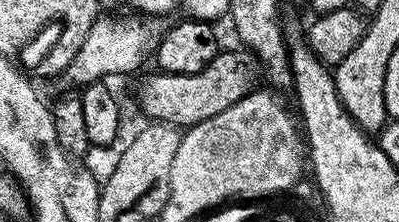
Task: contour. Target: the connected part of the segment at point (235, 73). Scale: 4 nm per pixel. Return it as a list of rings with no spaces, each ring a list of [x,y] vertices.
[[[251,52],[216,53],[214,62],[206,66],[206,70],[198,70],[198,74],[155,74],[144,84],[144,101],[140,108],[152,122],[173,125],[181,130],[193,128],[198,122],[206,122],[206,118],[214,118],[214,114],[222,114],[222,110],[230,110],[234,102],[257,87],[258,65]]]

